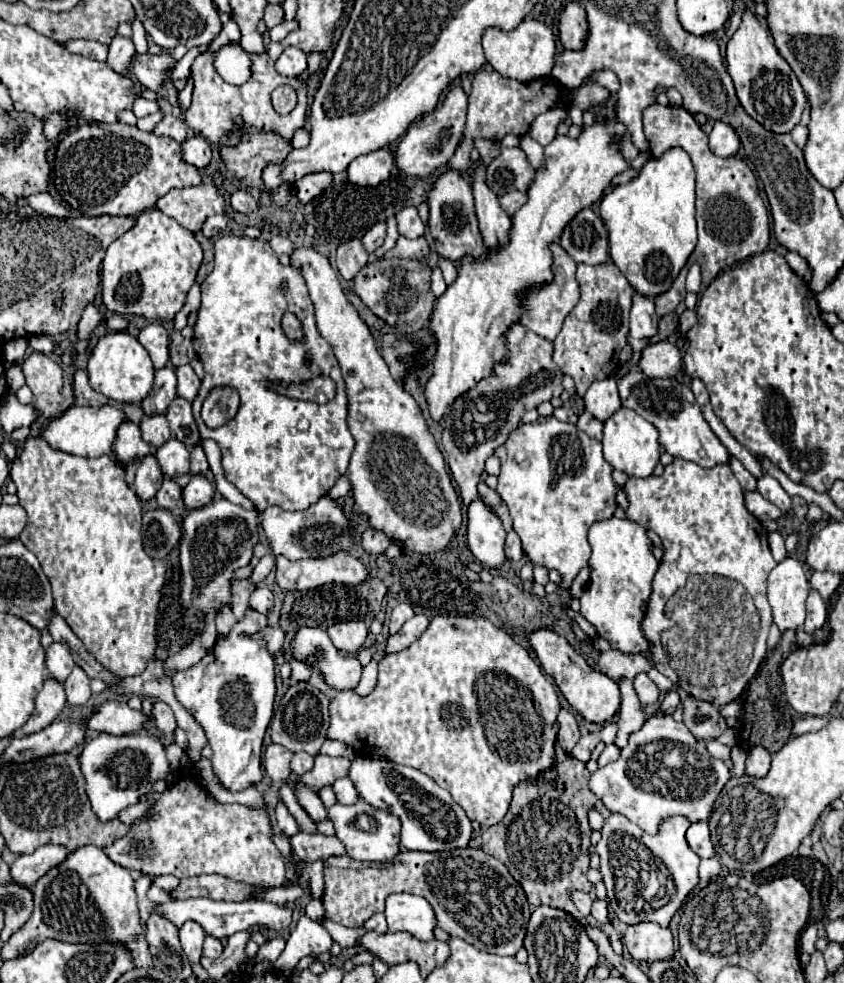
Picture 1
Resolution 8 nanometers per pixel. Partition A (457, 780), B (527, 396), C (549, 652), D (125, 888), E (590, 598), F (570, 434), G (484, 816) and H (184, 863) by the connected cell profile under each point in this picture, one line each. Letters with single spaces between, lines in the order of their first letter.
A G
B
C
D
E
F
H

